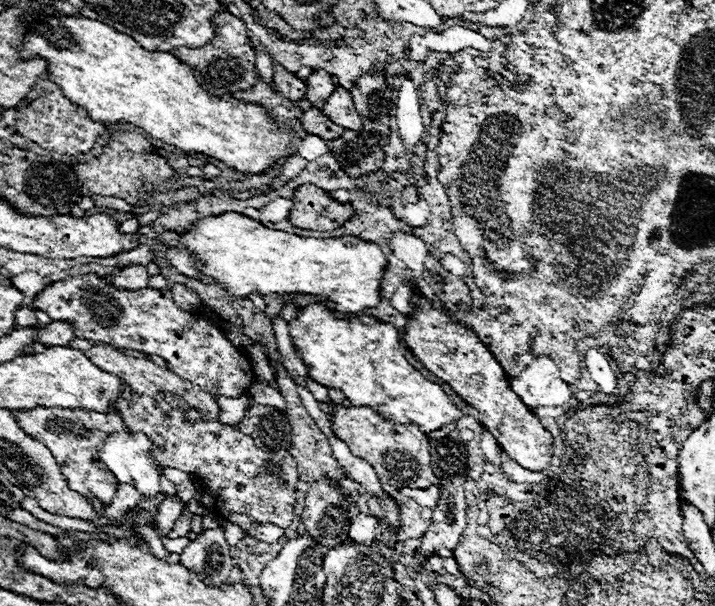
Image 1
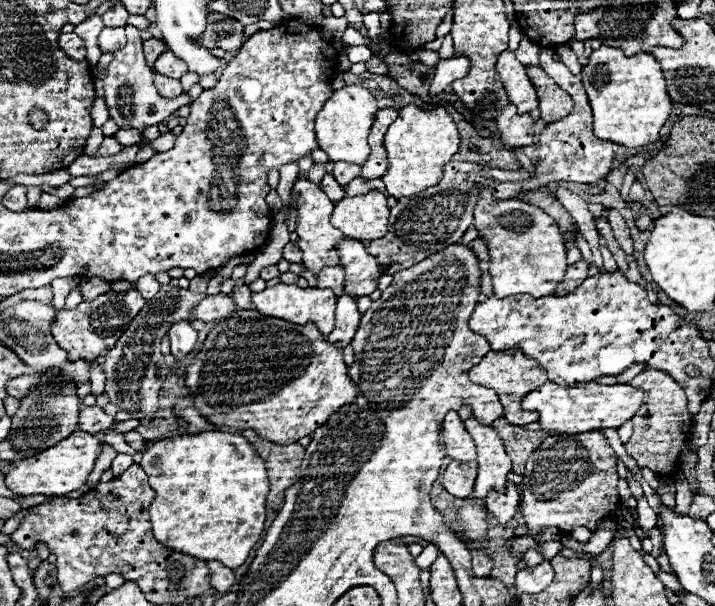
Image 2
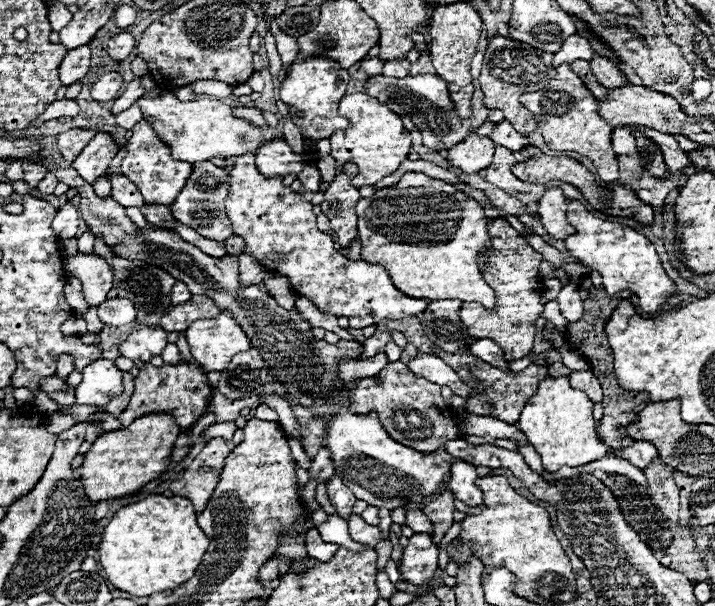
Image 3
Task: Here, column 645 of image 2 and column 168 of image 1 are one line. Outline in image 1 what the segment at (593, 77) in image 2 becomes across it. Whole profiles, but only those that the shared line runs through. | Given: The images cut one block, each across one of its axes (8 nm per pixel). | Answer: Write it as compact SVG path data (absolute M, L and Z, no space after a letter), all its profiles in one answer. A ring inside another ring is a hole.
M56 16L36 26L32 34L26 36L22 56L42 56L48 62L48 74L62 88L66 98L74 104L80 104L88 110L94 122L128 122L144 130L150 138L156 138L168 146L176 146L184 152L200 152L224 162L230 168L236 168L244 174L258 174L274 164L286 148L294 142L292 130L284 124L274 122L264 106L244 104L238 100L226 100L224 96L210 94L194 72L184 66L170 52L148 52L134 38L114 30L108 24L90 18L68 18Z

